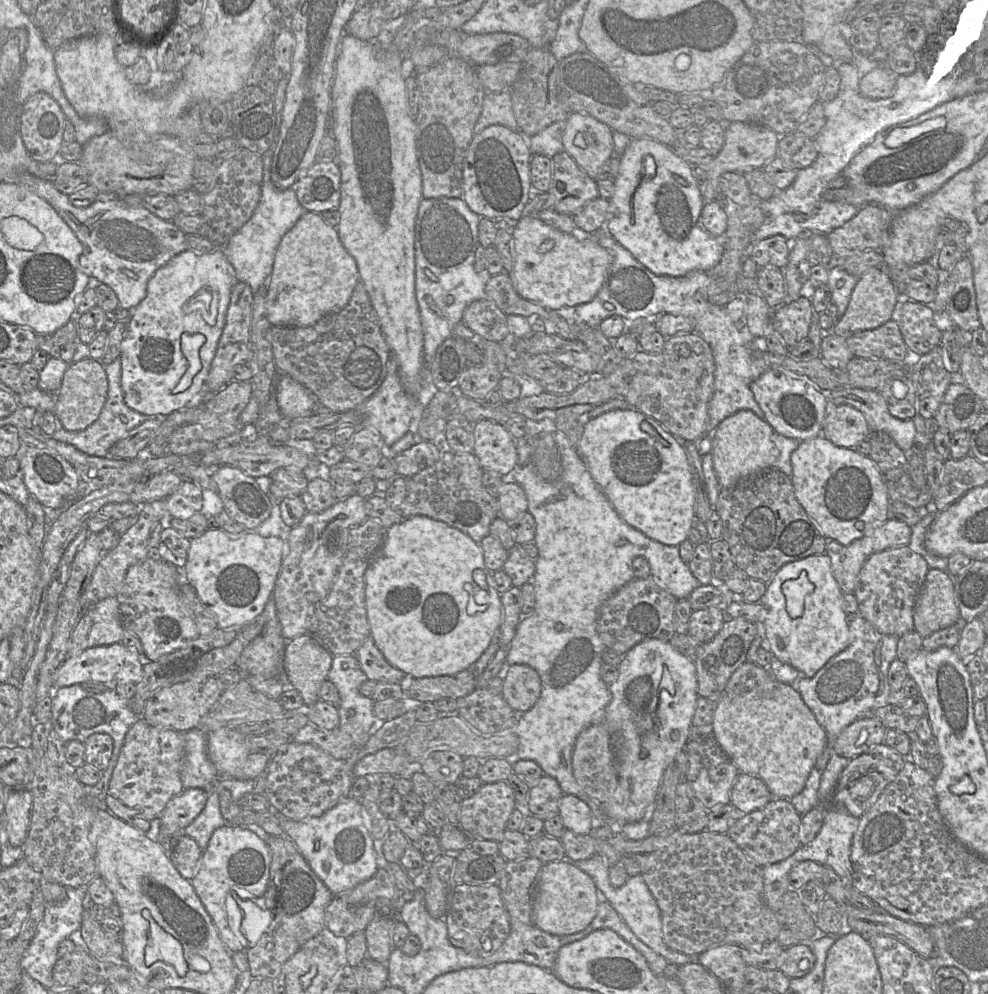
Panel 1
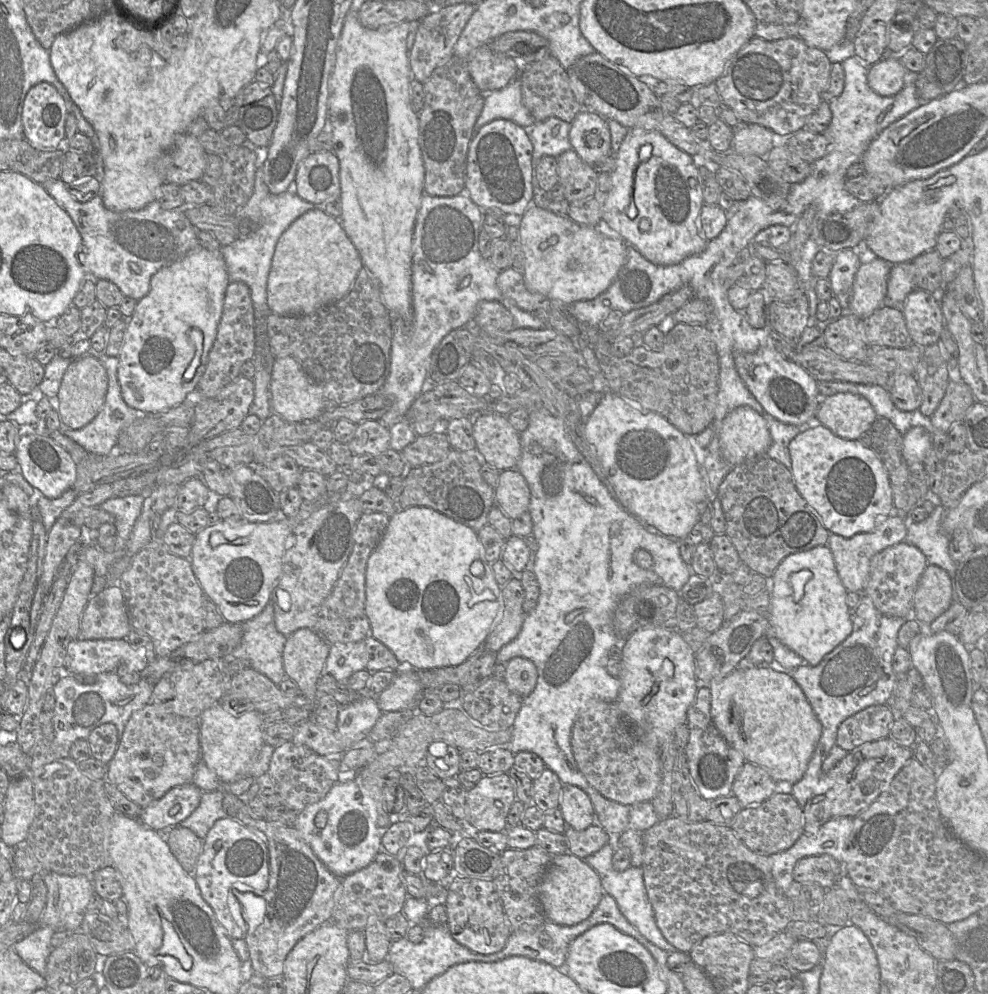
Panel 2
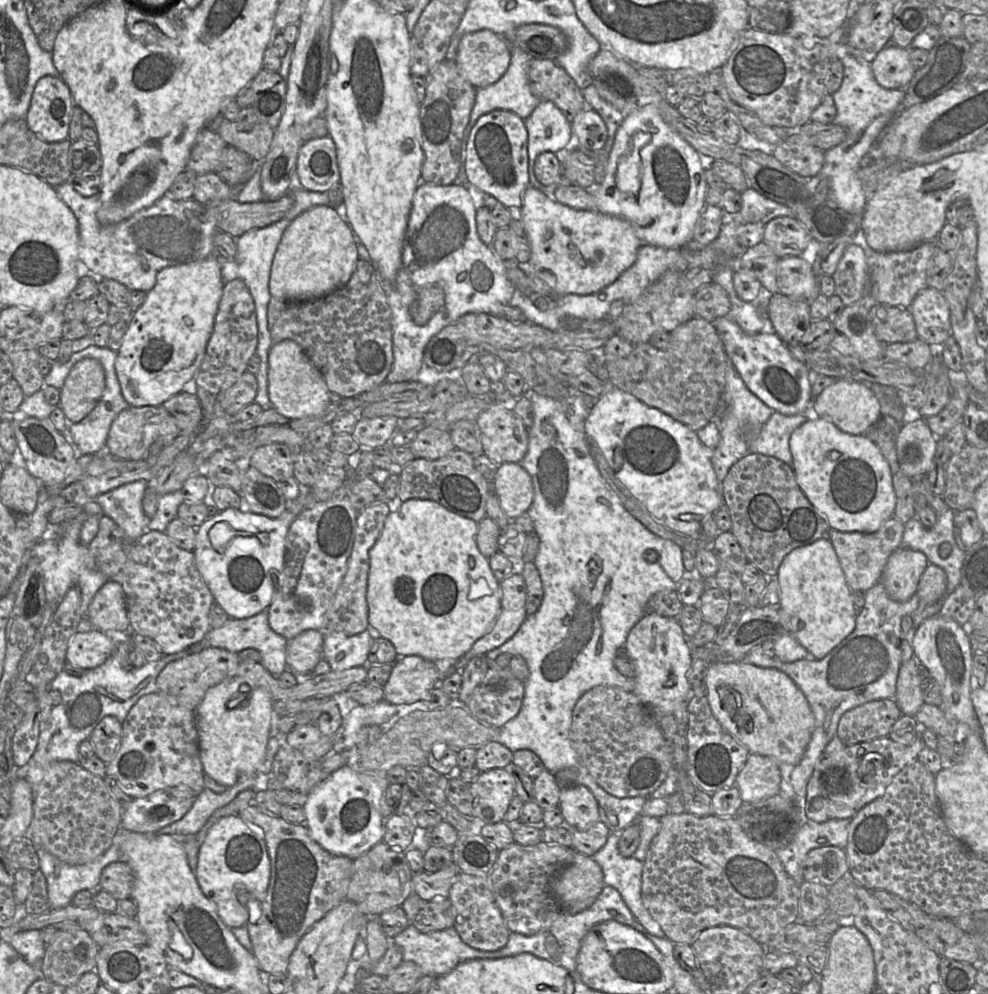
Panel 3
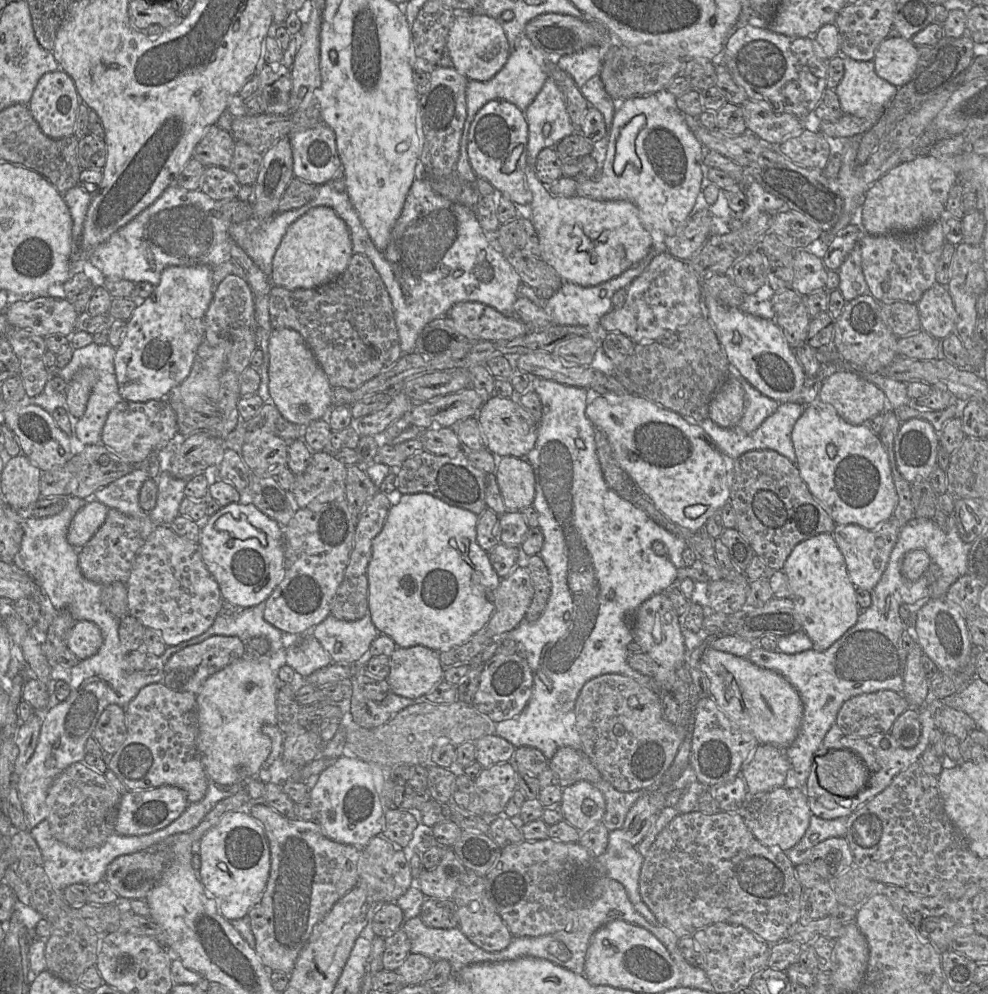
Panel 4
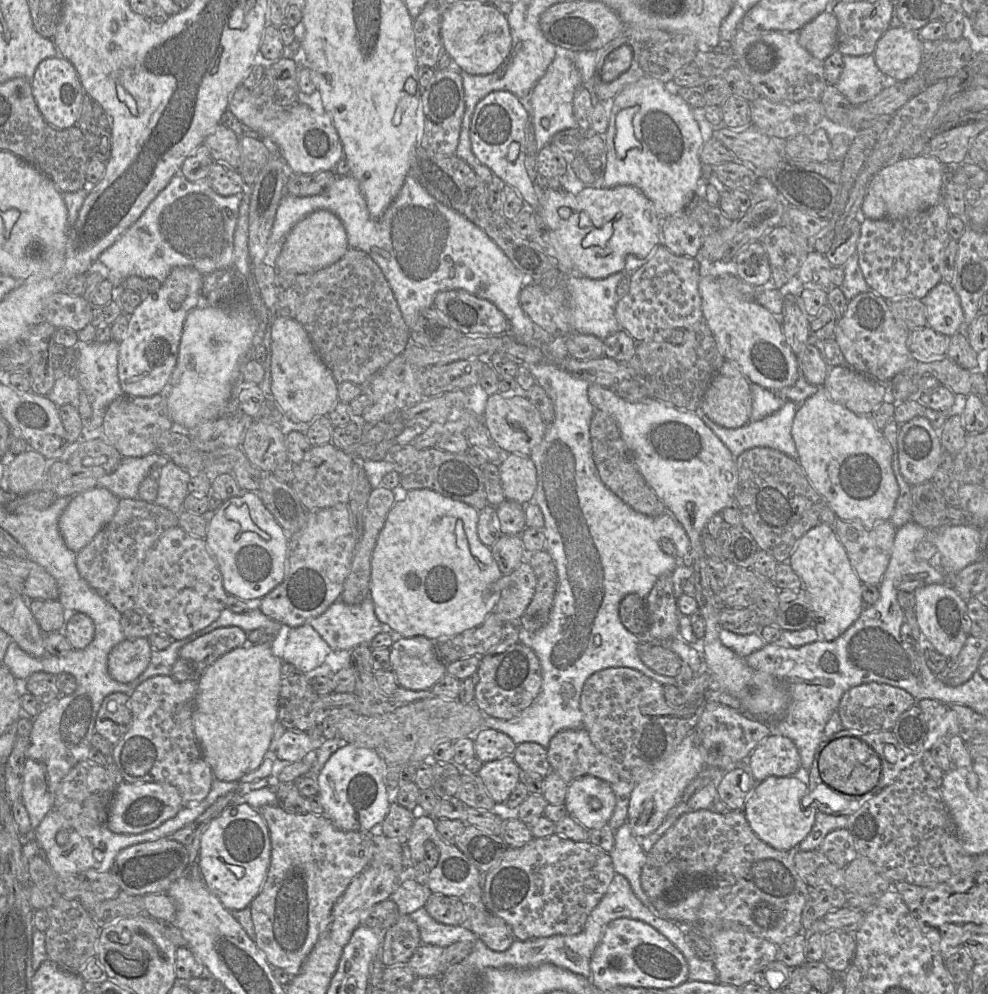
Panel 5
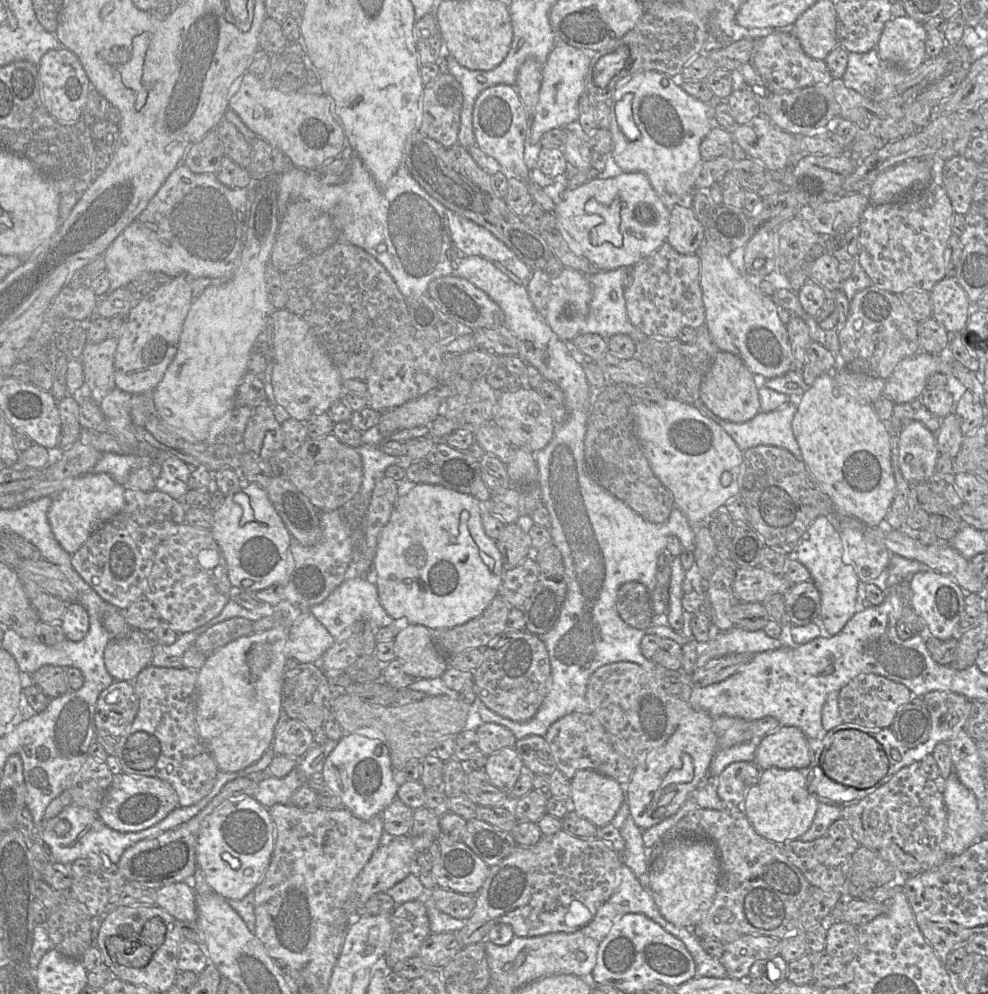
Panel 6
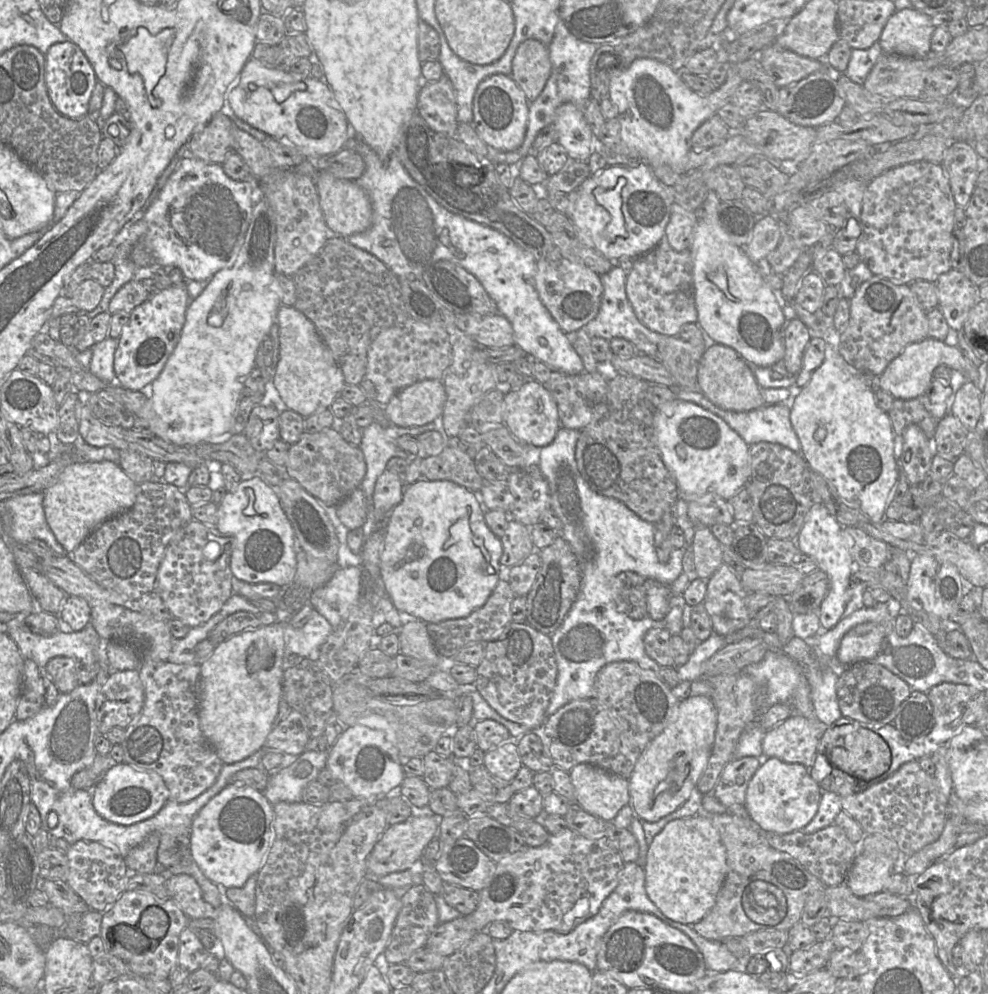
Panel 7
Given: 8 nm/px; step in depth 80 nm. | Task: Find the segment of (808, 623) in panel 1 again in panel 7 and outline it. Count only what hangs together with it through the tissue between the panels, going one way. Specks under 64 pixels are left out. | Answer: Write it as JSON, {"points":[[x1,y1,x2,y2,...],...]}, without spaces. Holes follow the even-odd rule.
{"points":[[823,503,815,504,807,513,796,542,799,551,811,557,829,578,830,588,819,609,820,623,829,631,842,619,854,582,854,561,845,538,844,527]]}

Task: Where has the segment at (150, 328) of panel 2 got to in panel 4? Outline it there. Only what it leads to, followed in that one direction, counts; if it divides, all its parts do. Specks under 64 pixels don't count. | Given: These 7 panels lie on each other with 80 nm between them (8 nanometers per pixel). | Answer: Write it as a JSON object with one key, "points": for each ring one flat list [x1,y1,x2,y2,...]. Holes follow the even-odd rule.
{"points":[[208,265,169,266,161,273,159,284,128,320,128,328,115,356,115,372,123,399,147,402,166,399,191,373,197,350,205,339,205,314,213,299,212,268]]}

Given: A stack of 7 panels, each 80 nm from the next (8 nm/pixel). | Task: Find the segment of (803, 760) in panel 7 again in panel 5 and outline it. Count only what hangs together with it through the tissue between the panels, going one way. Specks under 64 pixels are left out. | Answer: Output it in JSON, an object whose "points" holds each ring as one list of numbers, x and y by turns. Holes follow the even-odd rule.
{"points":[[770,734,759,743,747,759,747,765,759,783,769,776,792,776,801,767,794,742,779,734]]}

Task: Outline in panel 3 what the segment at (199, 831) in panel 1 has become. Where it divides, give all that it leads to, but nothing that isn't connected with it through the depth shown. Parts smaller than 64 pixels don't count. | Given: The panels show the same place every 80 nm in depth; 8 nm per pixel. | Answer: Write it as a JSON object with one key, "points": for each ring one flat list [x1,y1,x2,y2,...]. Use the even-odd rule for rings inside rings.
{"points":[[204,788,191,809,180,820,161,828,158,834,197,834,207,823,212,814,219,808,230,803,235,797,224,791,213,792]]}

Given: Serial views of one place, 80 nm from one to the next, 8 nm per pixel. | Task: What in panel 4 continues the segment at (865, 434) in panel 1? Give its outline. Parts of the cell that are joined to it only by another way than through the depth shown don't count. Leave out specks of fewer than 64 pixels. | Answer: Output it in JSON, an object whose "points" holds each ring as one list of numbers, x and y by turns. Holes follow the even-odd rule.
{"points":[[850,369,836,370,826,377,818,401,833,406,841,418,853,425,864,424,888,410,884,392]]}

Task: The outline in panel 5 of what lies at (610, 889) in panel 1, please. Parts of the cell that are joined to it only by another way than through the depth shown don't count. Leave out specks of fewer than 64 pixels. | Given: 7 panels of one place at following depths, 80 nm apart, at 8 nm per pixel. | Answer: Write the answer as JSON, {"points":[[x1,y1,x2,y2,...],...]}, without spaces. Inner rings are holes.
{"points":[[627,822,614,831,614,846,609,854,615,873,623,875,628,880,636,897,656,915,656,908,641,886,641,871,646,862,647,853,642,849,640,839,633,835]]}

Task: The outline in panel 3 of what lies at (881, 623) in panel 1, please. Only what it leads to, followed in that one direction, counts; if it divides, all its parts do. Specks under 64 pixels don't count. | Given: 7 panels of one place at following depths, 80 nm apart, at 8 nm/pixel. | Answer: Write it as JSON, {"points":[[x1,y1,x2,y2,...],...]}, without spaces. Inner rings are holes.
{"points":[[901,546,894,550,880,577,888,596,899,602,909,600,916,593,920,577,928,563,926,555,919,550]]}

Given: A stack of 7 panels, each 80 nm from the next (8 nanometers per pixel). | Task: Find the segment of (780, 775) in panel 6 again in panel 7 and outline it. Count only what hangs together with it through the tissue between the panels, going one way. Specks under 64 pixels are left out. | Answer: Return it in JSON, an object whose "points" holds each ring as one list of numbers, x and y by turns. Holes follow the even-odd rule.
{"points":[[761,756,762,764,752,777,746,792,745,806,751,818,767,832,786,834,803,829,816,815,822,789,811,777,809,769,799,763,786,763,776,757]]}

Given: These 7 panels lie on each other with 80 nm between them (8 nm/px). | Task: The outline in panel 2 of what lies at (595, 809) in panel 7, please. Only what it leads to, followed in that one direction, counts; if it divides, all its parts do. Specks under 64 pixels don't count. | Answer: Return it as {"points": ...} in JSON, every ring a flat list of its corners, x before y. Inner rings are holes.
{"points":[[563,785,559,809,566,827,583,831,595,823,595,812,589,796,579,787]]}

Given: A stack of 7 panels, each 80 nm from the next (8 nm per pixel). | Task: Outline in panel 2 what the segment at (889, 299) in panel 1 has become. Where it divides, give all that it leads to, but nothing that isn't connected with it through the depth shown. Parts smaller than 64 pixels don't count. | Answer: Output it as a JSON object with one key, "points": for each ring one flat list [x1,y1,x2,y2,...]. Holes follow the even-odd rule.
{"points":[[881,259,861,264,854,279,849,308,845,312,864,320,885,305,891,267]]}

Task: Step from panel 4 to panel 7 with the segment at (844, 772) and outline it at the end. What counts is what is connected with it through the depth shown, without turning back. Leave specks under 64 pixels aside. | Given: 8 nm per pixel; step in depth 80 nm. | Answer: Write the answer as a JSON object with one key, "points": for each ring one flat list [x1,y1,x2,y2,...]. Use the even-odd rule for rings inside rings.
{"points":[[836,721,824,731,809,773,819,785,831,774,833,768,839,768,853,777,869,781,889,769,891,757,891,750,887,742,879,734,852,724,837,725]]}

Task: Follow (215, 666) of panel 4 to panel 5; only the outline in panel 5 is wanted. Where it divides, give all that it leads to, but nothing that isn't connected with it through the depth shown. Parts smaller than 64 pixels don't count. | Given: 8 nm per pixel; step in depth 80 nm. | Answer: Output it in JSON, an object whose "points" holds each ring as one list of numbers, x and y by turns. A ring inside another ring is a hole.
{"points":[[237,626,220,627,183,646,179,658,192,661,200,678,222,655,242,646,249,646,247,632]]}

